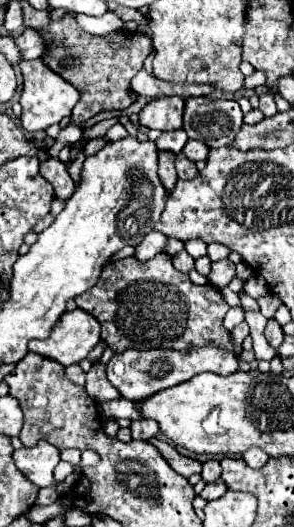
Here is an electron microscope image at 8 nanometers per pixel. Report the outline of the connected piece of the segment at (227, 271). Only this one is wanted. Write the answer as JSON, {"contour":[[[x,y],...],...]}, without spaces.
{"contour":[[[221,259],[217,263],[211,265],[211,275],[209,281],[217,287],[217,289],[225,289],[227,283],[233,279],[235,275],[235,265],[229,259]]]}

